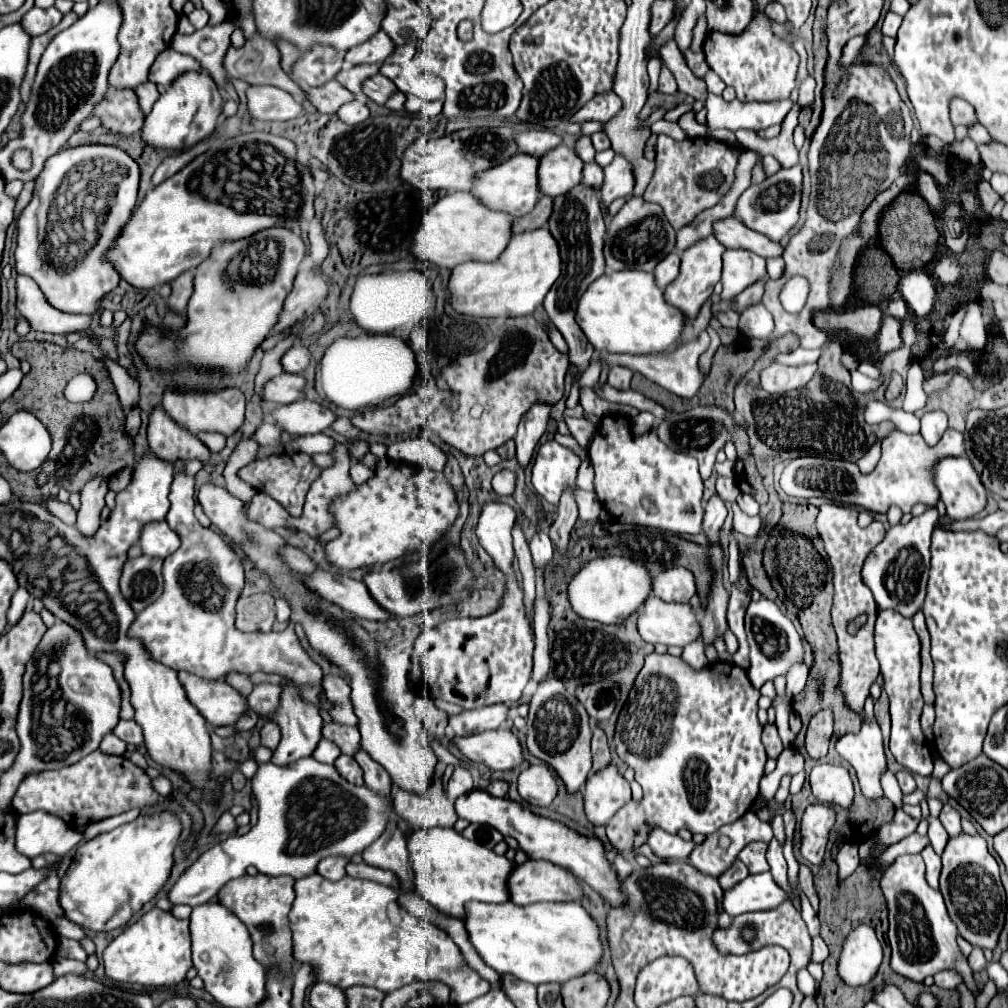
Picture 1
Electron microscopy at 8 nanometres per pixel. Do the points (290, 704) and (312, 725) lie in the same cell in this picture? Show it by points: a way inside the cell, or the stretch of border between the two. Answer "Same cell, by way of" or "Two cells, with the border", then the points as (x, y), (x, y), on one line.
Same cell, by way of (301, 716)

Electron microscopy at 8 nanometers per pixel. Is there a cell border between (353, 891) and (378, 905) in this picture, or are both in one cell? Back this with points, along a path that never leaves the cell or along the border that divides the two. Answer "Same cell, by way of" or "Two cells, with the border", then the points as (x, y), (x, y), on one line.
Same cell, by way of (348, 904)

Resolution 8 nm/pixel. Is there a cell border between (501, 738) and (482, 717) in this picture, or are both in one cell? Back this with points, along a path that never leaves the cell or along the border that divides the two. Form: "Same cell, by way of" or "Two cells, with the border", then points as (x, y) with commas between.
Two cells, with the border (451, 734), (457, 736), (470, 736), (474, 733), (486, 732), (487, 730), (496, 730), (497, 728), (502, 728), (505, 726)

